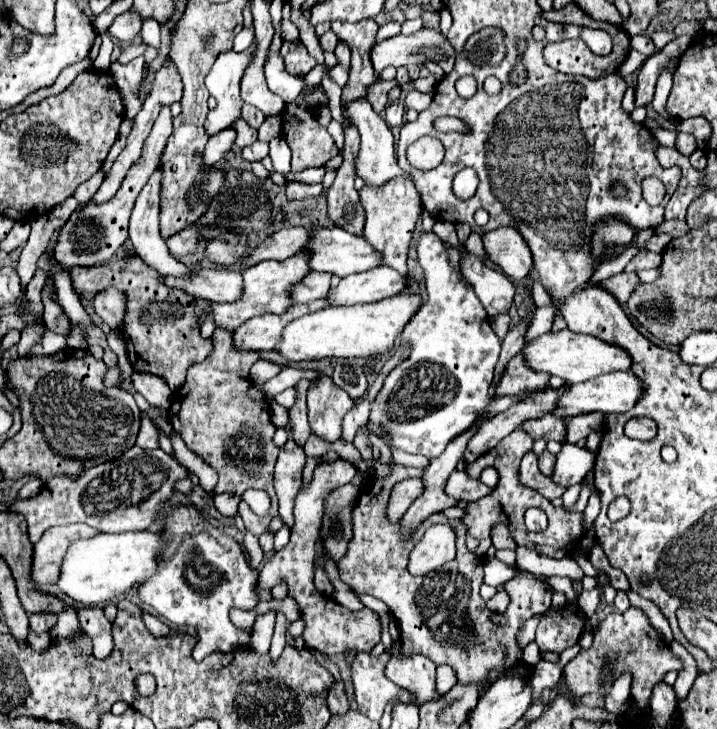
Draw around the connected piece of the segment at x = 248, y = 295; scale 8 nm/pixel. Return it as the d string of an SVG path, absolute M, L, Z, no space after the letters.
M302 250L296 256L288 258L288 260L264 260L248 270L242 272L244 276L244 294L238 302L232 304L212 304L212 314L216 320L216 326L222 326L226 330L236 330L240 324L244 324L248 318L252 316L260 316L260 314L282 314L286 312L286 308L290 308L292 298L290 298L290 288L292 284L298 284L300 280L304 280L304 276L308 276L312 270L308 268L308 256L312 256L312 252Z

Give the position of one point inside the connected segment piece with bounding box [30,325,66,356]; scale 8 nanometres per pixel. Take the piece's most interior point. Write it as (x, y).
(51, 343)

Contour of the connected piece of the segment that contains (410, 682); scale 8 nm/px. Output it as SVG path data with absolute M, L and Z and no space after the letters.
M394 642L392 650L394 658L386 666L386 676L394 680L398 686L408 688L418 696L418 704L438 698L434 692L436 684L436 664L430 662L426 656L410 656L410 658L400 658L400 644Z

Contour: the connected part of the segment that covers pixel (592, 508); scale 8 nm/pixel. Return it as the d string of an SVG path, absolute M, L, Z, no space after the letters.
M595 491L589 498L586 509L584 510L584 524L583 526L588 531L590 526L593 524L598 514L600 513L601 503L600 496Z

